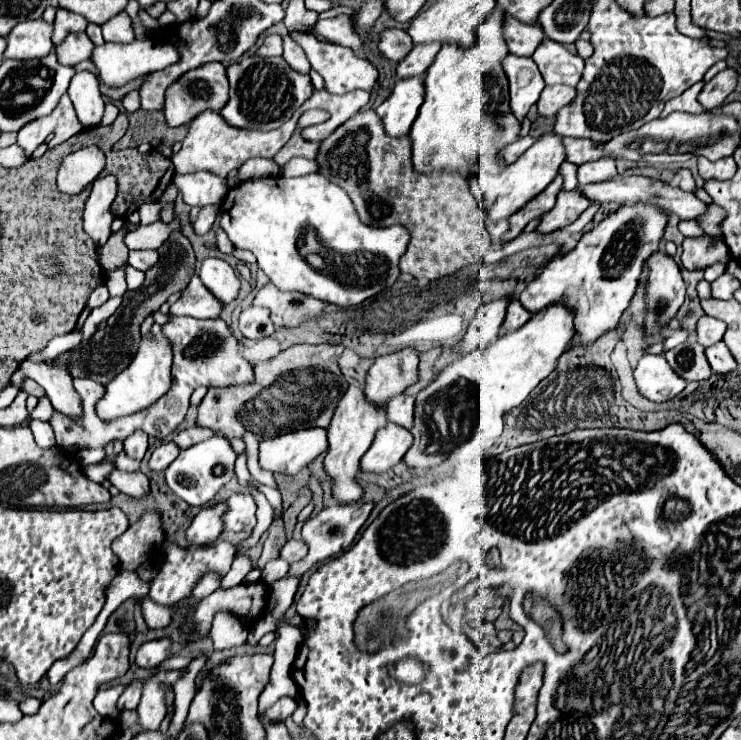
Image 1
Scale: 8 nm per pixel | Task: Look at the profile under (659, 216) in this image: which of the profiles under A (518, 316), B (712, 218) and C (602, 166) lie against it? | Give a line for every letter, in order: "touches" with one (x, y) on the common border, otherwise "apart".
A: touches (523, 306)
B: apart
C: apart

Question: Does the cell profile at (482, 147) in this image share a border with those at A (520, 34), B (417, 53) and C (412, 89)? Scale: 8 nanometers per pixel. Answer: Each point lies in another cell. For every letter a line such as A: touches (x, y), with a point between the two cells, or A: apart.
A: touches (503, 36)
B: touches (433, 61)
C: touches (419, 106)

